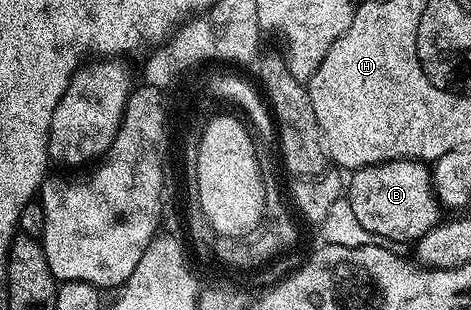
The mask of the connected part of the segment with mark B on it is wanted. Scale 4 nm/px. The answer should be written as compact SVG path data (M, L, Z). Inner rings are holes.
M382 161L380 165L356 169L350 177L345 185L345 198L358 222L375 239L415 243L441 221L432 170L422 161Z

